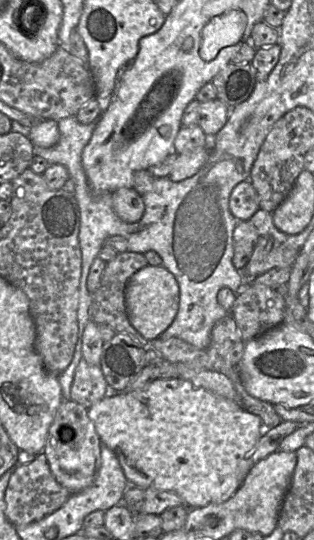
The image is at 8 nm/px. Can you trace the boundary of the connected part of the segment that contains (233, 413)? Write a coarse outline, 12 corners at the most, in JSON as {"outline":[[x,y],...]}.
{"outline":[[181,378],[88,408],[129,484],[232,497],[259,416]]}

